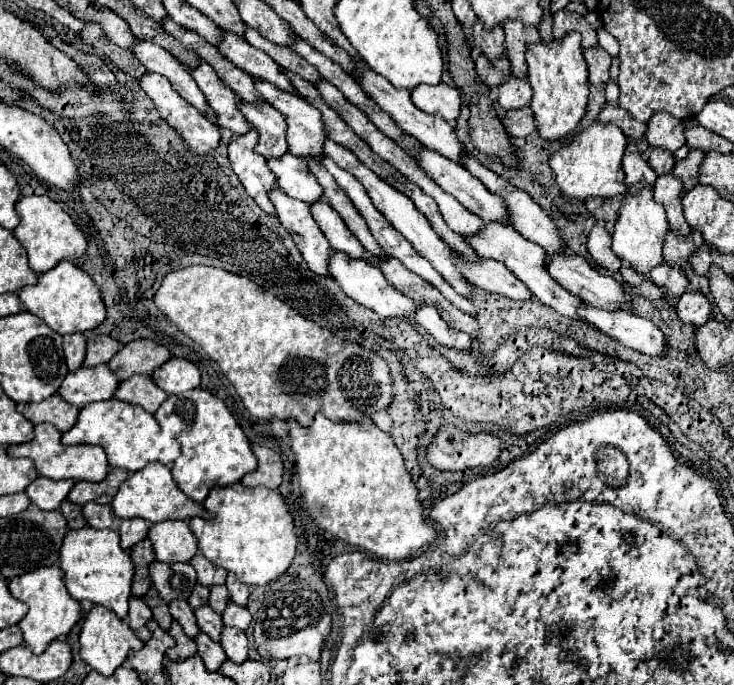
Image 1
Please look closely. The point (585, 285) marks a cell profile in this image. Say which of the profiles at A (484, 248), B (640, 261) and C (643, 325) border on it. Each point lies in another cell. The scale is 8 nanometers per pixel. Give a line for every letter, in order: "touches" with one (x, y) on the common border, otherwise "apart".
A: touches (560, 284)
B: apart
C: touches (605, 309)

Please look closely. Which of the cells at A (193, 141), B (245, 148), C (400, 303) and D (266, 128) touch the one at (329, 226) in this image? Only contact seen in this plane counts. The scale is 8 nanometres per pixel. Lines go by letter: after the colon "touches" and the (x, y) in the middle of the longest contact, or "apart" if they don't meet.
A: apart
B: apart
C: touches (348, 256)
D: apart

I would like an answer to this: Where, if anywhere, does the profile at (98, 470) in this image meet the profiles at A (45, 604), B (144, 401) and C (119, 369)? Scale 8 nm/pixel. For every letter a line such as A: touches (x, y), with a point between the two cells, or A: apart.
A: apart
B: apart
C: apart

